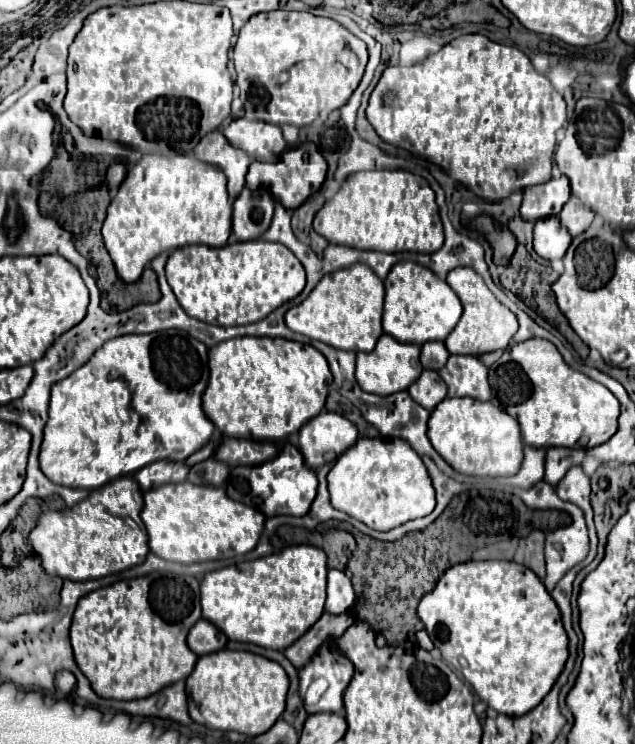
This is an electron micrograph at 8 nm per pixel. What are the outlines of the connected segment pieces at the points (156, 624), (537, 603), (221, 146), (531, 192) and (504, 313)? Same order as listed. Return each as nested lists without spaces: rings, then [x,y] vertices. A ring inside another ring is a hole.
[[[150,573],[130,581],[118,581],[88,593],[86,597],[82,597],[82,601],[78,601],[70,627],[70,643],[74,649],[74,659],[80,671],[90,681],[96,695],[120,701],[142,699],[160,691],[170,683],[186,679],[192,673],[198,655],[194,655],[188,649],[186,633],[200,617],[202,613],[196,577]]]
[[[468,561],[452,565],[442,573],[436,587],[420,599],[418,617],[440,655],[464,675],[488,707],[504,715],[524,715],[534,709],[552,689],[568,659],[568,635],[556,603],[542,581],[514,561]],[[460,657],[466,659],[466,667],[460,667]]]
[[[210,131],[194,149],[196,159],[206,161],[210,165],[218,165],[228,177],[228,195],[230,201],[238,197],[244,187],[246,169],[250,165],[250,157],[242,153],[242,149],[234,149],[220,131]]]
[[[564,175],[524,189],[524,201],[520,213],[524,219],[536,221],[542,217],[558,215],[570,197],[570,183]]]
[[[458,267],[448,273],[446,283],[456,291],[464,307],[464,313],[458,325],[452,329],[452,333],[444,341],[446,349],[452,355],[482,355],[488,351],[506,349],[510,345],[512,335],[518,329],[518,321],[514,313],[494,297],[494,293],[486,287],[482,277],[478,277],[478,273],[474,273],[474,269],[470,267]]]

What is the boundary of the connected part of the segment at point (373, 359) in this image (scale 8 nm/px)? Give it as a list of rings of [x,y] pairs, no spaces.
[[[386,333],[378,339],[374,351],[356,355],[356,381],[358,381],[360,389],[364,389],[366,393],[380,395],[380,397],[408,389],[418,379],[420,373],[422,373],[420,347],[398,343],[394,337],[390,337]]]

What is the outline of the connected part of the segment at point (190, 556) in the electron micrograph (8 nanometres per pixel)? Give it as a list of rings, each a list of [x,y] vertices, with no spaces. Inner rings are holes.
[[[190,481],[160,485],[158,489],[144,493],[140,517],[148,529],[150,551],[166,561],[184,565],[236,557],[252,551],[266,521],[258,509],[226,497],[224,486],[194,485]]]

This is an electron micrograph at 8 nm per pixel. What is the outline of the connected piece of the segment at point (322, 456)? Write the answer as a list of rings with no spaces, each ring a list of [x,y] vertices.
[[[322,411],[318,415],[300,429],[300,451],[310,469],[334,461],[358,439],[356,425],[342,415],[332,411]]]

